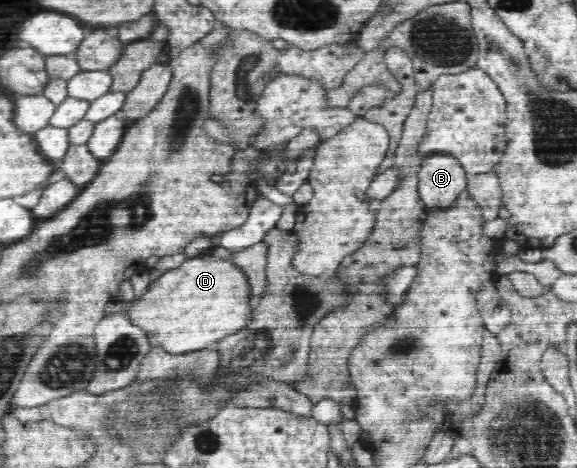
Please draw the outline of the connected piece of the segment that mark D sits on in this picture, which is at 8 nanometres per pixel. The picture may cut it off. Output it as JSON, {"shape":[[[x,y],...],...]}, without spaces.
{"shape":[[[213,255],[187,258],[177,268],[169,269],[164,274],[158,273],[147,292],[130,303],[130,307],[126,307],[126,317],[132,324],[146,331],[150,346],[165,348],[166,352],[175,355],[216,345],[218,340],[248,326],[253,320],[253,311],[256,310],[253,305],[252,285],[244,269],[235,265],[233,261],[216,258]]]}

